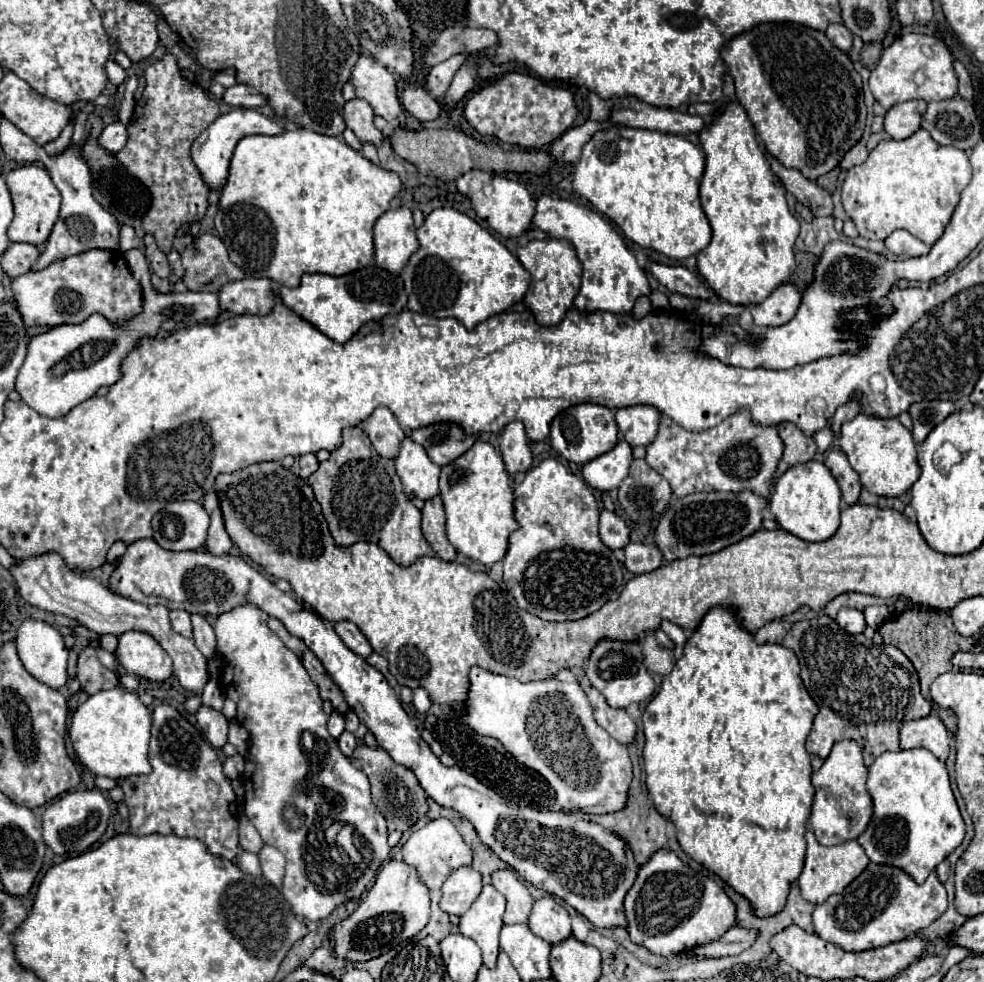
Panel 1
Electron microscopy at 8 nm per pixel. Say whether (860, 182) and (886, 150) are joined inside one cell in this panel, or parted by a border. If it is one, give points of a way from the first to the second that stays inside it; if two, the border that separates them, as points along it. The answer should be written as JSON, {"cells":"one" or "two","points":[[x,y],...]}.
{"cells":"one","points":[[866,189]]}

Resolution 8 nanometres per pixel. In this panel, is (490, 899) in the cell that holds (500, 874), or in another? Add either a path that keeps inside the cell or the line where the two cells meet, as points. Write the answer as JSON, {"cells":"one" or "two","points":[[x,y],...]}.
{"cells":"two","points":[[489,880],[490,884],[493,884],[493,887],[495,887],[497,891],[500,891],[505,896],[506,909],[503,915],[504,924]]}

